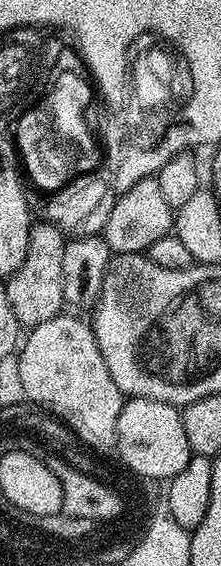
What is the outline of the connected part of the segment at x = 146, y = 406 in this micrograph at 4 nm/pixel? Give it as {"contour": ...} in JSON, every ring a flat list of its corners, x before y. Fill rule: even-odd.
{"contour":[[129,398,118,417,115,454,124,454,129,468,136,475,155,480,169,480,191,461,193,453,190,441,186,441,186,429,182,429,182,411,179,406,153,399]]}

